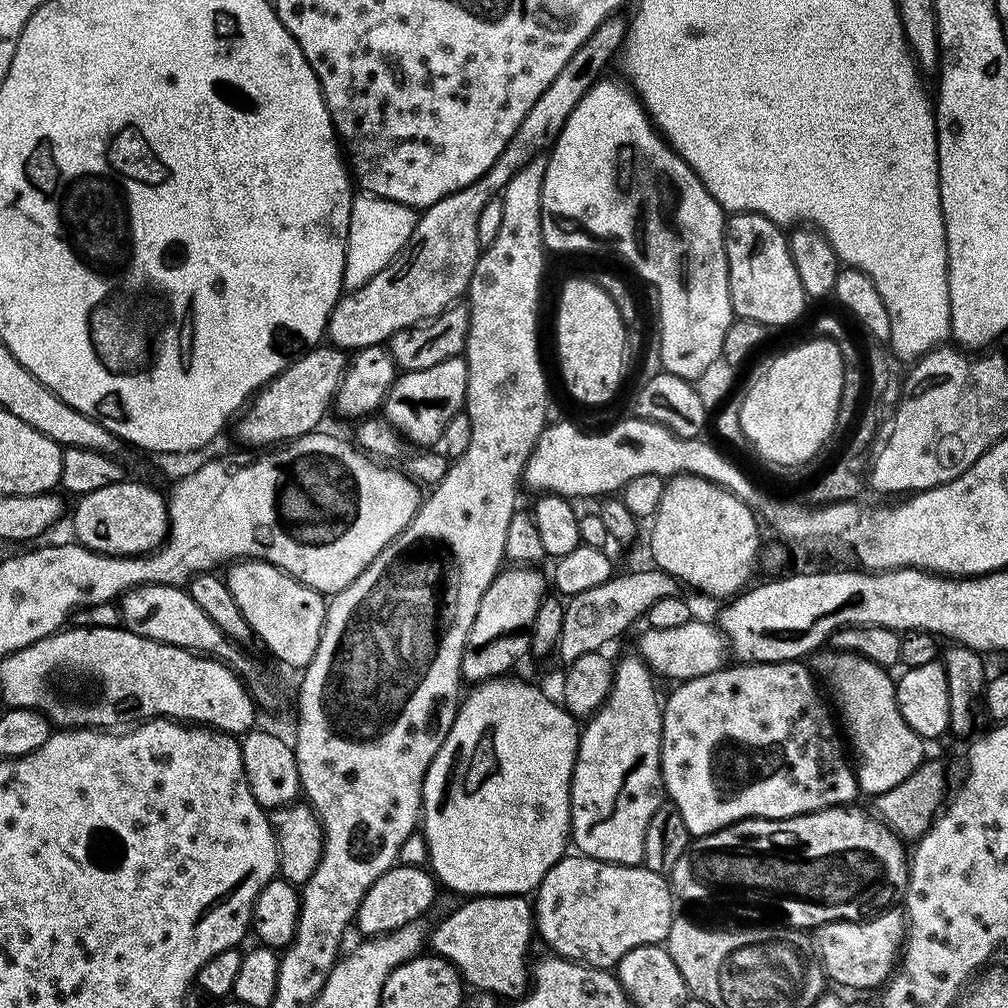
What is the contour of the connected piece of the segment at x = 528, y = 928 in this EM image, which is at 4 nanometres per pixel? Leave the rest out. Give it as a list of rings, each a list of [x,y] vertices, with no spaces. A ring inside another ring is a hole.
[[[478,896],[475,898],[468,898],[463,901],[464,904],[461,908],[456,908],[449,914],[445,920],[440,920],[430,932],[430,948],[435,955],[440,956],[444,960],[448,960],[457,968],[461,974],[461,977],[465,985],[471,986],[472,984],[477,993],[490,992],[497,998],[503,998],[503,996],[512,996],[511,998],[519,998],[528,991],[530,987],[530,964],[527,964],[524,959],[528,956],[528,943],[531,942],[532,936],[534,940],[534,908],[530,903],[528,896]]]

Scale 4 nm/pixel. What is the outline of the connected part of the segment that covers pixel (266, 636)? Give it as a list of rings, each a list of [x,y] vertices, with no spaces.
[[[242,560],[228,570],[228,589],[234,594],[238,610],[242,610],[242,618],[251,626],[253,637],[261,640],[282,663],[297,670],[307,668],[324,629],[325,597],[265,560]]]

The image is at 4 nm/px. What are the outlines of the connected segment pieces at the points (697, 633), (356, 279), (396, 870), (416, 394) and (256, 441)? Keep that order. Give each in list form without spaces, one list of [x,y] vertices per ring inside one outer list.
[[[693,618],[682,622],[682,626],[673,626],[666,630],[645,627],[643,631],[638,654],[657,677],[665,676],[671,682],[683,682],[714,674],[729,663],[728,639],[715,623],[707,624],[704,620]]]
[[[360,194],[353,199],[348,231],[348,253],[344,263],[344,288],[361,288],[378,270],[382,270],[408,245],[410,234],[418,219],[417,209],[407,208],[381,196]]]
[[[397,863],[386,870],[386,874],[382,874],[382,878],[370,886],[370,890],[366,890],[356,911],[355,931],[360,931],[361,937],[371,938],[398,930],[398,926],[406,926],[406,922],[427,917],[428,907],[436,900],[436,888],[438,881],[427,867]]]
[[[458,355],[426,370],[401,371],[384,399],[382,416],[409,445],[436,446],[442,438],[442,430],[446,430],[446,422],[462,411],[467,398],[468,367],[463,355]]]
[[[317,346],[297,355],[266,387],[260,389],[235,421],[236,436],[256,450],[279,446],[297,440],[308,432],[315,432],[333,407],[336,391],[348,369],[349,357],[345,349],[335,346]]]

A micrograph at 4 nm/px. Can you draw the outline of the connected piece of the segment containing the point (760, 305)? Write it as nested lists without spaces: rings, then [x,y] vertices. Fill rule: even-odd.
[[[738,212],[727,217],[724,225],[724,245],[728,255],[728,285],[732,299],[732,311],[741,320],[753,320],[765,326],[780,328],[792,324],[804,312],[806,297],[802,282],[798,282],[798,270],[794,270],[794,258],[790,258],[788,236],[781,225],[770,218],[753,212]]]

